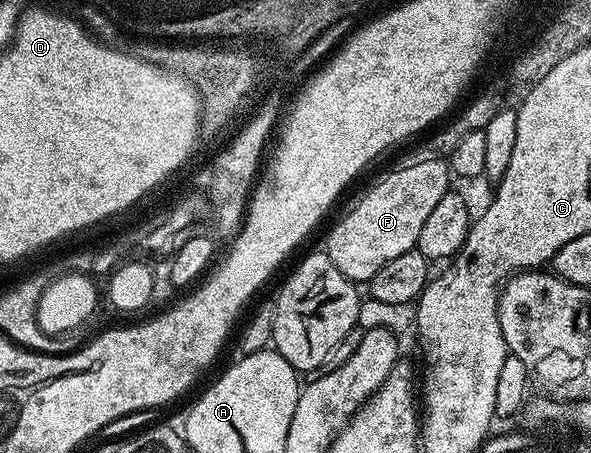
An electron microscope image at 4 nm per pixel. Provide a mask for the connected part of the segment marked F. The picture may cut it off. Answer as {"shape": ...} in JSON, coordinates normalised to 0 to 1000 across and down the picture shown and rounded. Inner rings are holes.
{"shape":[[[719,349],[706,362],[690,362],[685,371],[677,371],[672,380],[658,384],[651,397],[643,397],[562,506],[555,512],[555,541],[552,554],[558,578],[579,596],[579,605],[587,618],[597,623],[621,623],[653,587],[653,578],[662,578],[665,570],[673,570],[673,561],[687,561],[699,554],[707,534],[707,517],[714,517],[714,490],[721,490],[721,479],[734,466],[734,455],[751,430],[761,422],[761,362],[751,349]]]}

